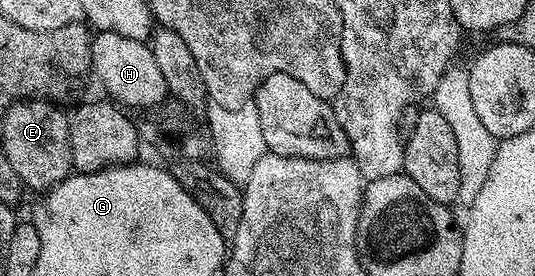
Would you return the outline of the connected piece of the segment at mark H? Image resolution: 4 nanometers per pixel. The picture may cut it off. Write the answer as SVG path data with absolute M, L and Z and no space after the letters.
M99 31L90 41L90 67L93 75L98 75L102 88L113 103L123 109L157 108L167 99L166 83L160 74L160 66L156 66L156 58L152 54L149 43L136 38L124 38L124 34Z

